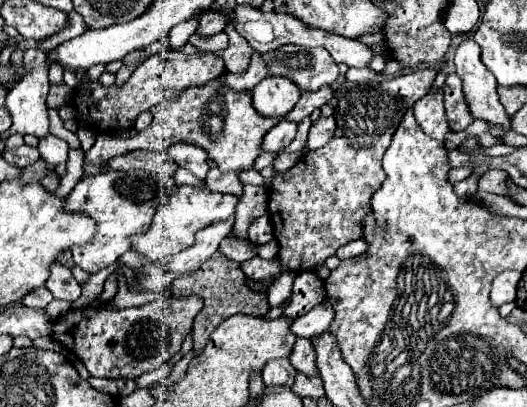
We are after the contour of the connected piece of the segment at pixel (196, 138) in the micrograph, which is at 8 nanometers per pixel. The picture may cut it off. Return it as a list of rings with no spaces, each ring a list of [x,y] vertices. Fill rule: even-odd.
[[[210,82],[204,86],[190,86],[174,102],[156,104],[152,108],[152,114],[154,114],[154,122],[132,140],[120,140],[110,134],[98,134],[96,144],[84,154],[84,174],[96,174],[96,170],[92,170],[96,162],[104,162],[104,158],[114,158],[116,154],[124,154],[124,150],[160,152],[160,150],[168,150],[172,142],[186,142],[204,148],[208,156],[216,160],[220,172],[250,170],[256,158],[264,152],[262,150],[264,134],[278,122],[278,118],[264,118],[256,114],[248,92],[232,92],[222,86],[218,88],[216,84]]]

